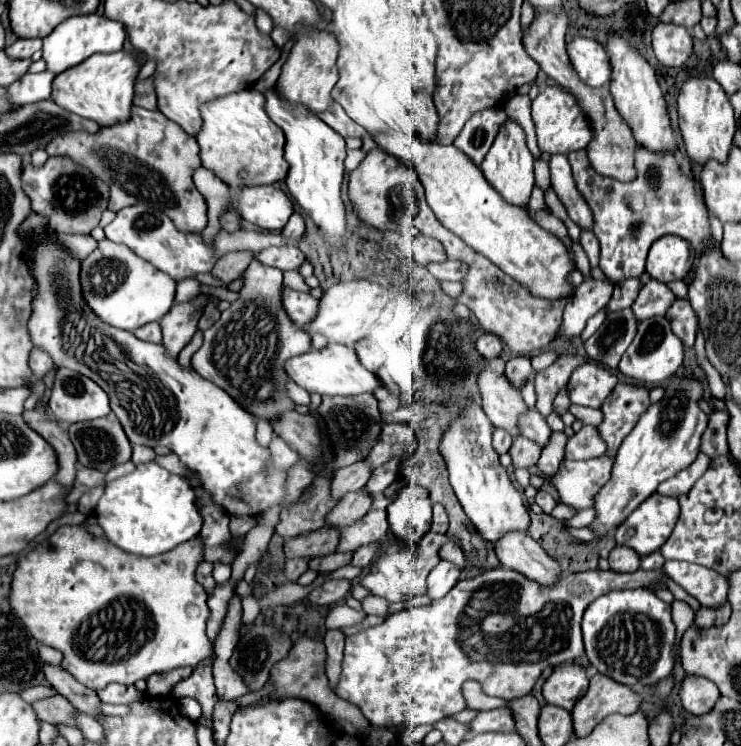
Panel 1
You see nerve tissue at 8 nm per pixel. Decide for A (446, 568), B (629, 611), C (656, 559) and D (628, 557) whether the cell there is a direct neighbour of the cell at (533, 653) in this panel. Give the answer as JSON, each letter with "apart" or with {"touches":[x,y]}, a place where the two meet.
{"A":{"touches":[446,593]},"B":{"touches":[594,600]},"C":{"touches":[650,569]},"D":{"touches":[624,572]}}

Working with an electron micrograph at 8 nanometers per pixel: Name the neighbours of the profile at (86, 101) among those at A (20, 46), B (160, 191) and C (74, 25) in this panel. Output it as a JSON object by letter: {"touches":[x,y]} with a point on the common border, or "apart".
{"A":"apart","B":{"touches":[119,122]},"C":{"touches":[87,58]}}

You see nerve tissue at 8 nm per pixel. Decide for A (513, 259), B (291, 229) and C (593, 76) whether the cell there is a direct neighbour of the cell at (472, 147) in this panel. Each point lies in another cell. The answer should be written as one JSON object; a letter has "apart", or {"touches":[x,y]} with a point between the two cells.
{"A":{"touches":[465,154]},"B":"apart","C":"apart"}

